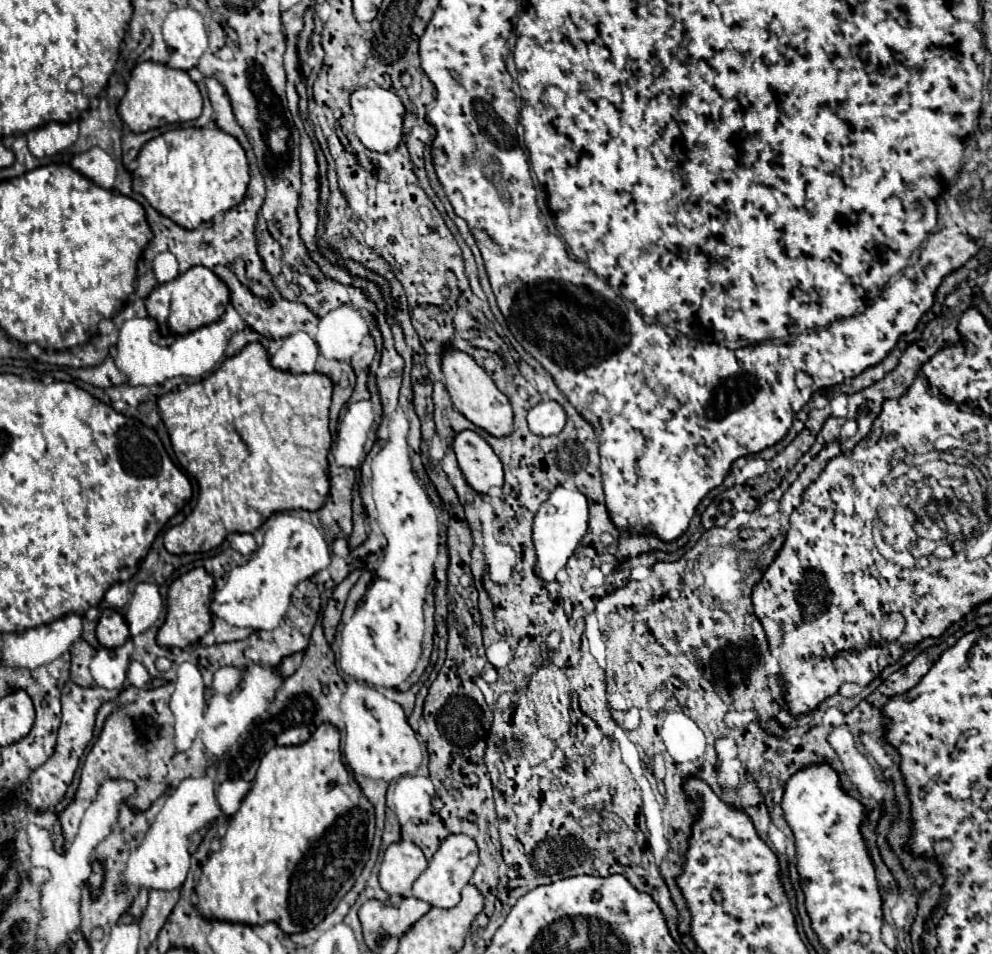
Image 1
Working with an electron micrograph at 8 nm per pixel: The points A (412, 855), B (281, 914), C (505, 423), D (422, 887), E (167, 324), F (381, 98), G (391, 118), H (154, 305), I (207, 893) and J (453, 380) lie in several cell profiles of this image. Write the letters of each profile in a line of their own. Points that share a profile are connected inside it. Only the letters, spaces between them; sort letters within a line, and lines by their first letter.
A
B I
C J
D
E H
F G

